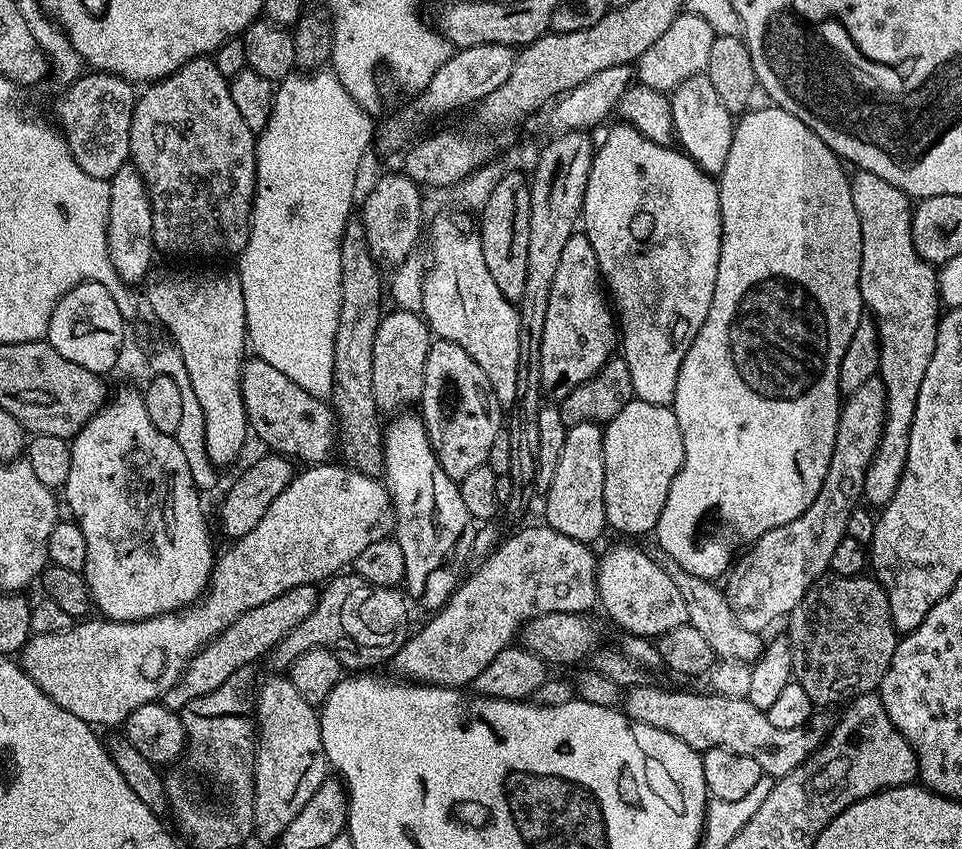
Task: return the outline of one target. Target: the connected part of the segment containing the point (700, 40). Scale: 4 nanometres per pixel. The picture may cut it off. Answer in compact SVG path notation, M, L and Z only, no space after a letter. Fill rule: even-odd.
M681 14L674 22L670 22L670 30L642 54L634 68L634 76L641 85L652 87L658 92L671 94L678 85L691 76L701 75L705 71L710 58L710 46L714 33L706 18L695 14Z

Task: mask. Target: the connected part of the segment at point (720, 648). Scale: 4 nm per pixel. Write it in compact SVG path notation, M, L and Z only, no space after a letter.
M664 556L662 563L666 574L670 574L674 586L678 586L678 594L682 594L682 602L686 602L688 611L688 623L694 626L694 630L702 633L702 638L706 638L706 643L710 650L720 660L737 660L743 664L752 664L763 652L766 643L765 637L759 632L746 630L746 626L740 624L740 617L733 610L732 605L723 587L719 588L719 583L698 578L690 574L690 570L682 570L674 558Z

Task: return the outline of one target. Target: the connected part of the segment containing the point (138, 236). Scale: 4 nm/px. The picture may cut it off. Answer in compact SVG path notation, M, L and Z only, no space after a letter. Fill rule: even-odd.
M131 162L124 164L118 174L114 174L108 181L110 186L110 210L108 211L108 249L110 258L114 262L116 272L121 280L129 286L136 286L140 279L143 281L149 275L148 267L152 264L152 207L150 206L150 194L146 182L140 171Z

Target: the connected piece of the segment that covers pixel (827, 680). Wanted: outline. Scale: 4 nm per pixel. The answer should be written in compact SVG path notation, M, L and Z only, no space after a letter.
M821 576L786 618L786 639L792 647L792 675L817 707L873 693L900 641L884 588L878 580L866 577Z

